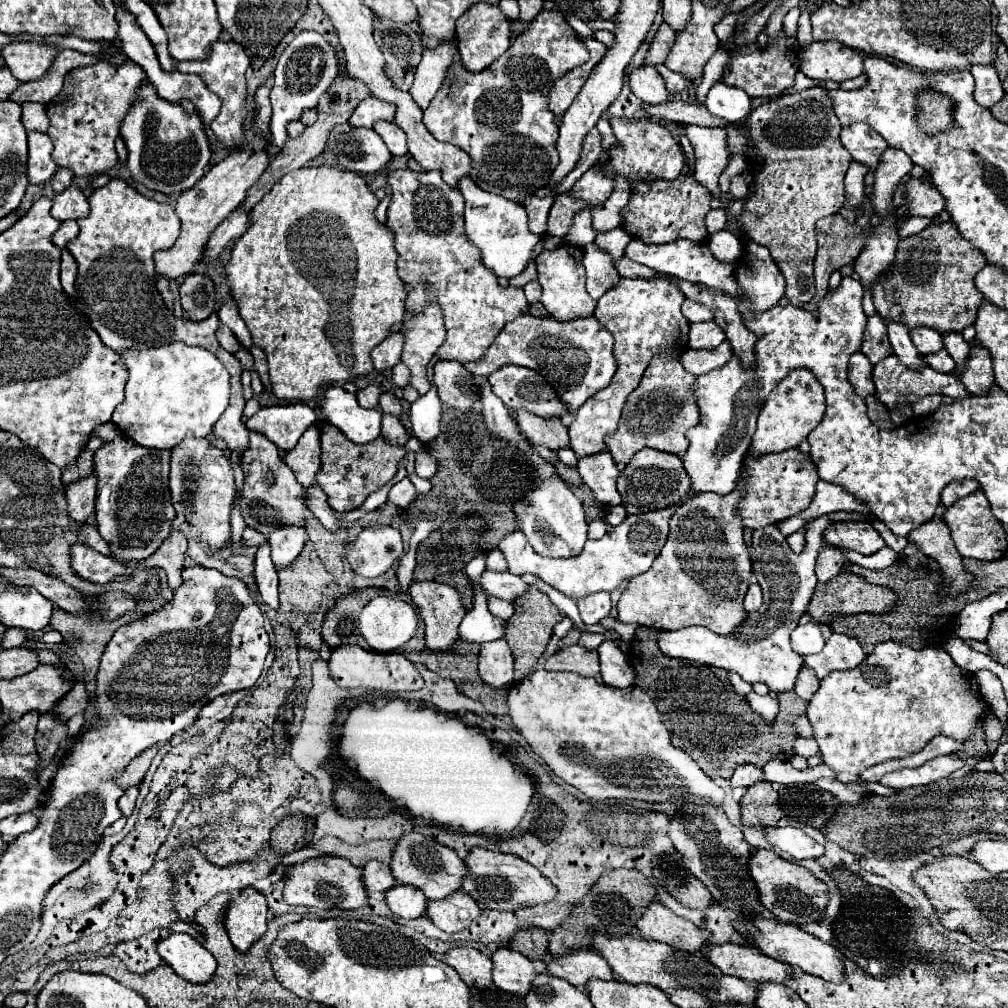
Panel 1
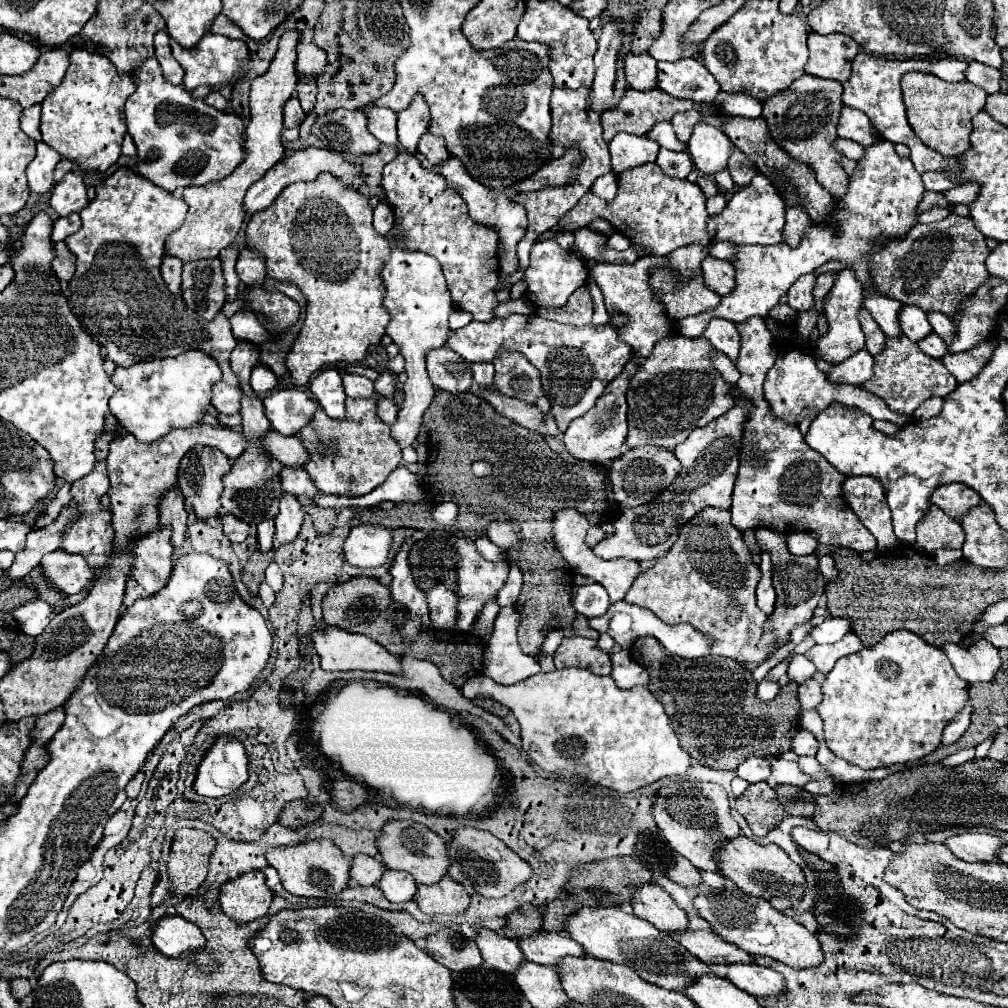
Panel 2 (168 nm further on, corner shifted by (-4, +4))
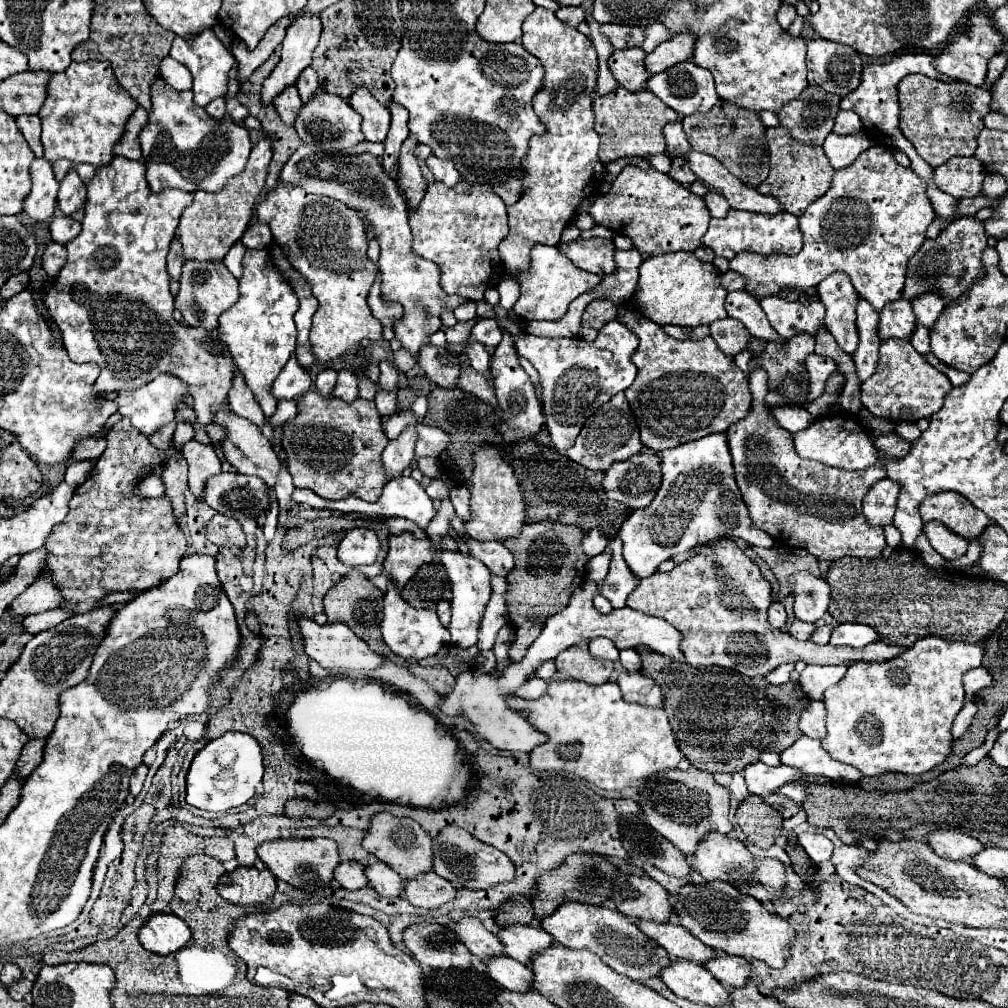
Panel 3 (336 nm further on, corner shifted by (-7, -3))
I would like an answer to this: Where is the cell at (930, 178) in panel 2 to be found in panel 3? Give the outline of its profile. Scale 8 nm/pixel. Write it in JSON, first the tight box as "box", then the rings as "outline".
{"box":[933,157,987,199],"outline":[[[951,157],[933,169],[933,183],[955,199],[977,197],[985,175],[987,169],[977,157]]]}

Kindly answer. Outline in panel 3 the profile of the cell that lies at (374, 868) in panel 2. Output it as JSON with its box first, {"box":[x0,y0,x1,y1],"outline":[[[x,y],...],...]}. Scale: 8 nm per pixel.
{"box":[333,861,367,889],"outline":[[[357,861],[339,863],[333,877],[343,889],[363,889],[363,887],[367,887],[367,877],[363,877],[363,865],[357,863]]]}

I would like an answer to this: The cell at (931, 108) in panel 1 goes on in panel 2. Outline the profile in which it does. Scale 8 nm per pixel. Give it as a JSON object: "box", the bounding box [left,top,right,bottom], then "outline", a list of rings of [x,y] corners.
{"box":[902,72,986,156],"outline":[[[908,72],[902,78],[902,92],[904,92],[904,102],[906,102],[908,122],[910,122],[912,130],[916,132],[916,136],[922,138],[924,144],[938,150],[944,156],[958,156],[968,148],[968,136],[972,132],[972,120],[970,118],[974,118],[974,114],[978,114],[984,108],[984,104],[986,104],[986,92],[984,90],[980,90],[978,86],[972,86],[970,82],[952,84],[952,82],[944,82],[944,80],[936,78],[934,74]]]}

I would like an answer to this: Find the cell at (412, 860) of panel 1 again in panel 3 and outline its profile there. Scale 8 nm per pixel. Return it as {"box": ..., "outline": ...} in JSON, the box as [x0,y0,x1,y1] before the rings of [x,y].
{"box":[363,813,433,879],"outline":[[[379,813],[371,817],[371,827],[363,839],[365,851],[373,853],[377,859],[387,863],[395,873],[403,879],[413,879],[417,873],[431,871],[431,857],[433,857],[433,843],[431,837],[421,829],[421,825],[409,817],[395,817],[391,813]]]}

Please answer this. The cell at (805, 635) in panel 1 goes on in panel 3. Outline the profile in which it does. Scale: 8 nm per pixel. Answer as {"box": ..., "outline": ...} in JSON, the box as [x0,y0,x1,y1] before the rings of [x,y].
{"box":[831,623,879,649],"outline":[[[841,623],[831,635],[831,645],[847,645],[857,649],[875,641],[879,641],[879,633],[873,627],[861,623]]]}

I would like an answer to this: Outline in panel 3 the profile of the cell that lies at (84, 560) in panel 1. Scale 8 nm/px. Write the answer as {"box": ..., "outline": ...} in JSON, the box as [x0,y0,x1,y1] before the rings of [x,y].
{"box":[9,581,55,617],"outline":[[[39,581],[31,583],[15,601],[9,605],[9,611],[15,617],[37,615],[43,611],[55,609],[55,589],[51,585],[39,585]]]}

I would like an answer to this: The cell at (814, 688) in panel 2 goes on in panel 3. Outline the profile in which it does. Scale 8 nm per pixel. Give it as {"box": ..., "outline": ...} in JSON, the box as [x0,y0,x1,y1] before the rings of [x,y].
{"box":[799,701,827,739],"outline":[[[809,701],[809,705],[801,713],[799,727],[801,727],[803,735],[807,735],[811,739],[823,739],[827,735],[823,701]]]}

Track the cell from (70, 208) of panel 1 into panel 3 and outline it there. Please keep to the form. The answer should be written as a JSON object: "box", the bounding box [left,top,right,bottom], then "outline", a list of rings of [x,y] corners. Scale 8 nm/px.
{"box":[57,169,85,215],"outline":[[[71,169],[61,181],[57,205],[59,205],[63,215],[71,215],[77,209],[83,209],[83,205],[85,205],[85,183],[79,179],[75,169]]]}

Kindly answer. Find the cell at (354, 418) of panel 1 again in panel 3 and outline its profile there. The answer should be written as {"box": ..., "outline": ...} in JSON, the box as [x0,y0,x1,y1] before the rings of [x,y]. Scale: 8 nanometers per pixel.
{"box":[315,369,337,397],"outline":[[[325,369],[325,371],[321,371],[321,373],[317,375],[315,387],[317,387],[317,391],[323,393],[325,397],[331,395],[331,389],[333,389],[333,385],[335,385],[335,373],[337,373],[335,369]]]}

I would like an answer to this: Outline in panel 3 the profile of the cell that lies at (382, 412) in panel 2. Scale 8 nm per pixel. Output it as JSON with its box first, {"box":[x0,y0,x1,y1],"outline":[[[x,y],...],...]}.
{"box":[375,389,397,415],"outline":[[[397,389],[393,391],[377,391],[375,405],[381,415],[393,415],[397,411]]]}

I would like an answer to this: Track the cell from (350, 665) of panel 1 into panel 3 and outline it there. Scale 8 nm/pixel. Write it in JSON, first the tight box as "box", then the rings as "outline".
{"box":[297,617,383,671],"outline":[[[299,617],[297,619],[297,627],[299,627],[299,633],[303,637],[305,653],[311,659],[315,659],[321,667],[341,669],[341,671],[357,671],[357,669],[375,669],[383,661],[383,657],[379,657],[377,653],[373,653],[369,649],[369,645],[363,639],[359,639],[345,623],[325,623],[325,625],[317,625],[309,617]]]}

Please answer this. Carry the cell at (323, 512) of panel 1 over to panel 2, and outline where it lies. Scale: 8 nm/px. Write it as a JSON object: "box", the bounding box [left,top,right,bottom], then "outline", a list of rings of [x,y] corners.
{"box":[282,466,318,504],"outline":[[[284,466],[282,486],[284,486],[284,492],[288,492],[296,498],[306,498],[310,504],[314,504],[314,498],[318,494],[318,488],[316,488],[314,480],[310,478],[310,474],[304,468],[302,470],[292,470],[292,468]]]}

